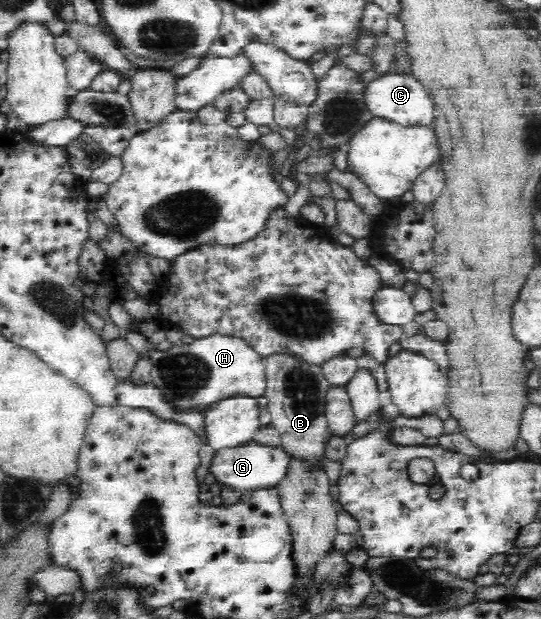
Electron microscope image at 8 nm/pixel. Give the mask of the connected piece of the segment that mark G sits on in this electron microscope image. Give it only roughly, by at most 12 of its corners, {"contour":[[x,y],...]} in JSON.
{"contour":[[283,448],[217,449],[209,473],[239,494],[276,488]]}

